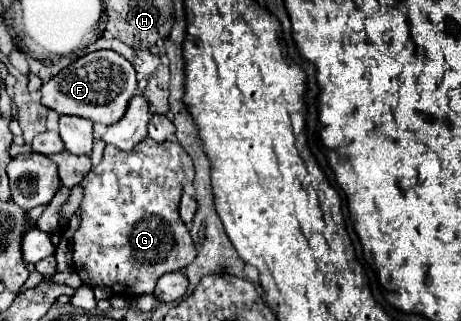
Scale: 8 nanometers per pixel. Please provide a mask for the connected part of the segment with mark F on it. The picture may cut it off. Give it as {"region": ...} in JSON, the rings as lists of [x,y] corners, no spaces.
{"region":[[[102,49],[76,59],[54,79],[44,83],[40,93],[42,93],[42,105],[46,105],[48,109],[86,117],[102,125],[114,125],[124,117],[136,87],[138,87],[138,81],[136,81],[136,71],[132,63],[128,63],[128,59],[124,59],[120,53]]]}

